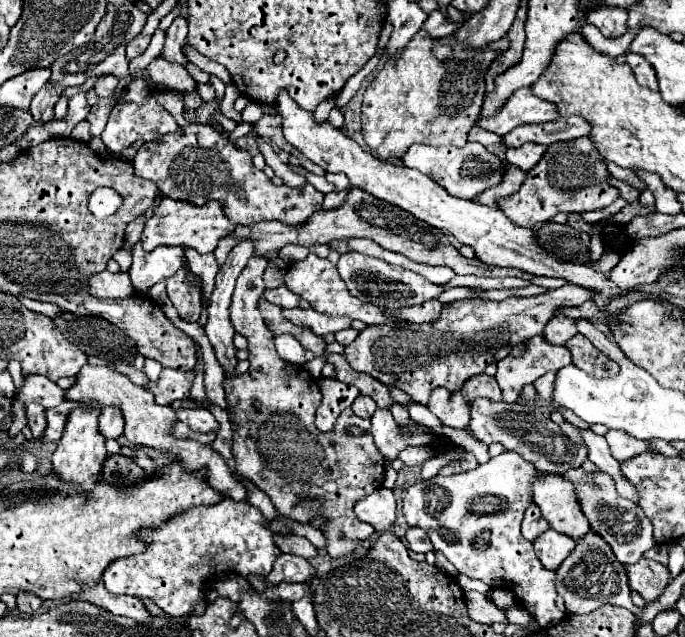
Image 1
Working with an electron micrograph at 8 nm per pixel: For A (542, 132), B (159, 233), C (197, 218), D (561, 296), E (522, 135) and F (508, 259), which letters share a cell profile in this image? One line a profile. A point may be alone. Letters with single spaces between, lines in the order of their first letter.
A E
B C
D
F

